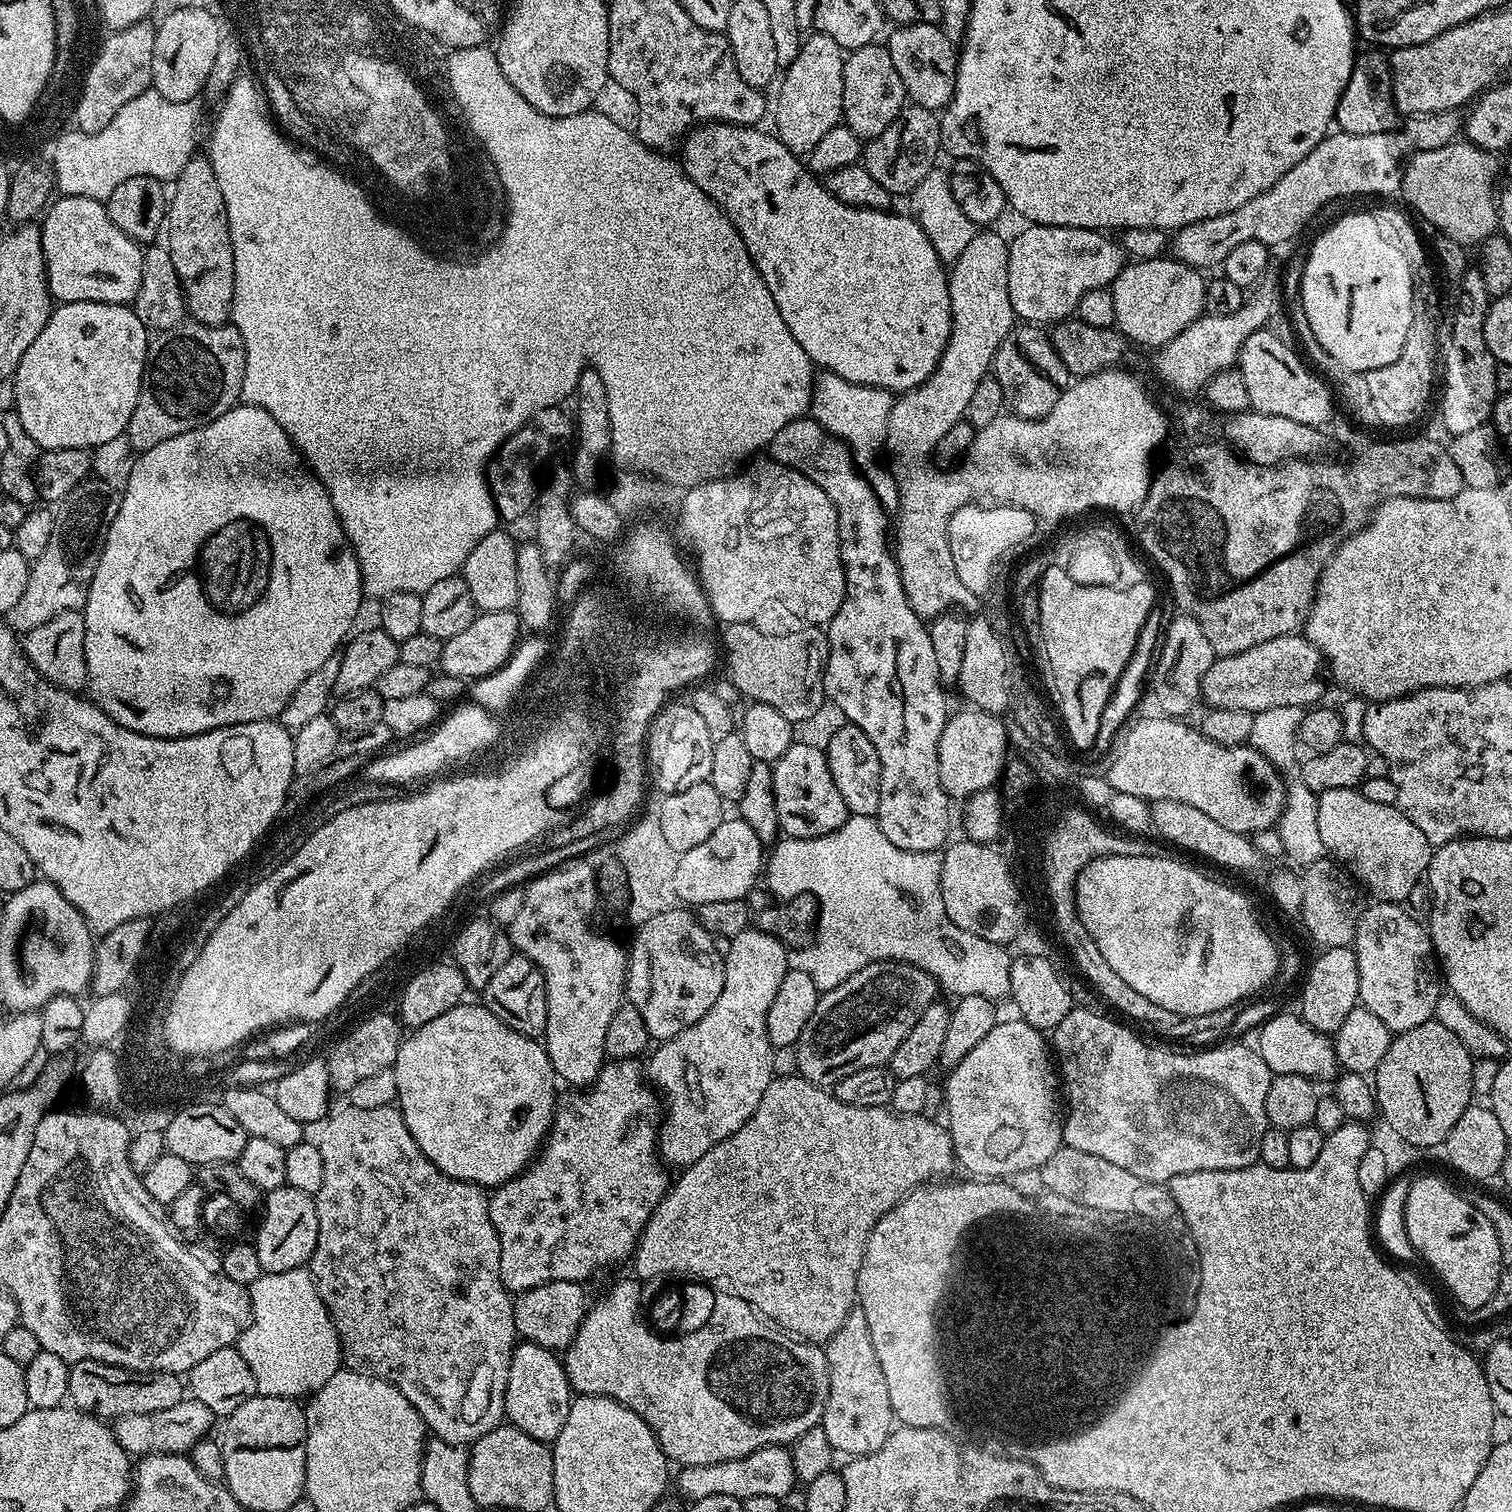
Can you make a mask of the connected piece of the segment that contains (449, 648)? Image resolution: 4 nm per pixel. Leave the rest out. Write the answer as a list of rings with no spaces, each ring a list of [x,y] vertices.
[[[515,611],[480,612],[474,622],[466,626],[466,630],[444,641],[439,667],[445,676],[457,676],[459,680],[475,682],[498,671],[510,658],[521,636],[522,625]]]

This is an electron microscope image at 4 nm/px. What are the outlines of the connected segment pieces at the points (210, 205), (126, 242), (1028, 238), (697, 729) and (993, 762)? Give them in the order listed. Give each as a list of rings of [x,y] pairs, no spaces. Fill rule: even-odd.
[[[193,155],[190,162],[174,177],[176,189],[170,192],[170,207],[166,213],[166,255],[172,259],[172,268],[180,279],[184,291],[186,312],[198,324],[227,324],[232,314],[234,298],[234,250],[230,242],[230,226],[226,218],[226,202],[222,198],[222,186],[214,174],[207,155]]]
[[[61,195],[60,200],[53,199],[49,203],[46,211],[43,213],[42,221],[39,225],[40,245],[44,250],[44,258],[48,266],[48,290],[53,301],[60,304],[69,304],[70,302],[98,302],[99,304],[123,304],[131,305],[135,301],[138,290],[144,281],[144,254],[141,245],[137,241],[130,239],[122,230],[118,230],[118,226],[114,226],[114,222],[110,218],[105,201],[95,200],[94,198],[86,198],[85,196],[65,196]]]
[[[1030,224],[1009,241],[1008,296],[1015,315],[1025,323],[1050,326],[1069,319],[1090,290],[1108,288],[1126,263],[1126,253],[1111,235],[1095,228],[1047,227]]]
[[[679,702],[665,705],[661,712],[653,717],[652,724],[648,728],[647,771],[650,773],[651,783],[656,783],[660,794],[665,794],[672,788],[683,788],[685,784],[694,786],[705,783],[712,765],[712,746],[713,742],[706,728],[705,719],[697,710],[692,710],[690,706]]]
[[[979,710],[968,712],[953,711],[949,715],[946,726],[942,730],[942,738],[938,742],[938,774],[942,778],[942,786],[948,791],[949,797],[967,798],[975,792],[993,787],[1001,779],[1005,761],[1009,759],[1008,728],[999,715]]]

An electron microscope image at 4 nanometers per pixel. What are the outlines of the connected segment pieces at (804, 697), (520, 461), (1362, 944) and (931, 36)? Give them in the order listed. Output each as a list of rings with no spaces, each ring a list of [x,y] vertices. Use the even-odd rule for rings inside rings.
[[[729,628],[726,662],[732,661],[731,670],[736,679],[731,687],[749,696],[749,701],[774,706],[794,726],[803,720],[812,720],[826,704],[824,694],[824,659],[828,656],[828,638],[820,628],[803,628],[799,635],[784,639],[760,636],[752,628]]]
[[[557,406],[537,412],[533,420],[528,421],[497,450],[495,456],[488,461],[486,479],[488,490],[492,493],[492,501],[496,504],[496,514],[501,521],[520,520],[533,511],[537,503],[538,485],[536,486],[536,467],[548,460],[548,455],[556,448],[556,443],[563,436],[571,437],[574,424],[564,413],[563,407]]]
[[[1372,902],[1369,908],[1367,905],[1360,913],[1354,941],[1354,951],[1358,958],[1360,1004],[1382,1018],[1382,1022],[1386,1022],[1393,1034],[1414,1030],[1414,1026],[1422,1026],[1422,1022],[1433,1019],[1436,1004],[1442,995],[1442,976],[1438,971],[1432,938],[1427,927],[1423,923],[1419,924],[1404,907],[1400,902]]]
[[[901,24],[886,39],[890,62],[902,78],[907,99],[915,107],[943,110],[952,100],[956,85],[958,48],[946,38],[939,24]]]

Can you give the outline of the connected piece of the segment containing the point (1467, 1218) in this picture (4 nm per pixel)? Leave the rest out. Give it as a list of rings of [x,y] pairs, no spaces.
[[[1424,1176],[1421,1180],[1418,1178],[1412,1180],[1409,1198],[1406,1200],[1405,1218],[1406,1231],[1417,1257],[1420,1260],[1424,1259],[1436,1271],[1437,1278],[1448,1287],[1449,1294],[1465,1310],[1486,1305],[1498,1286],[1498,1274],[1501,1268],[1498,1234],[1494,1234],[1494,1226],[1486,1222],[1486,1214],[1474,1210],[1467,1195],[1459,1196],[1446,1181],[1439,1180],[1436,1176]]]

